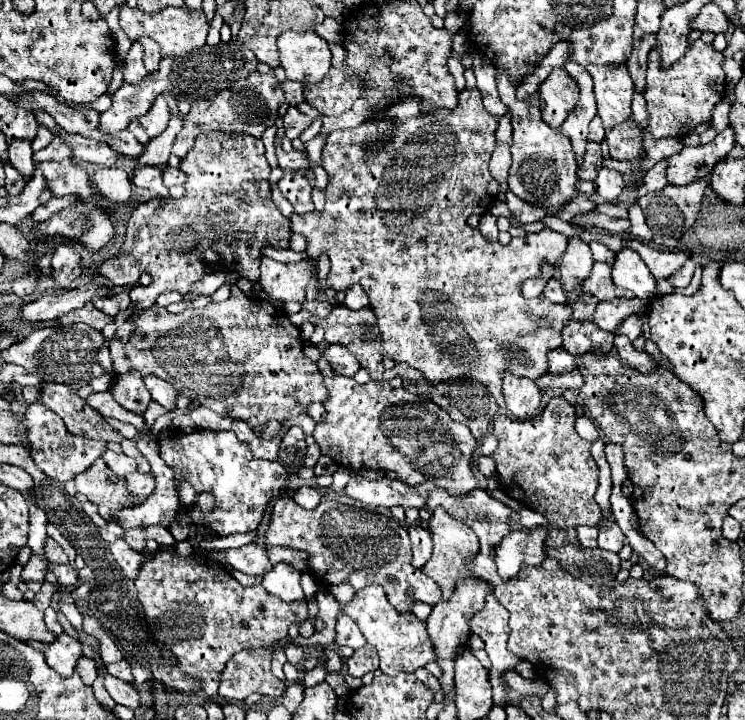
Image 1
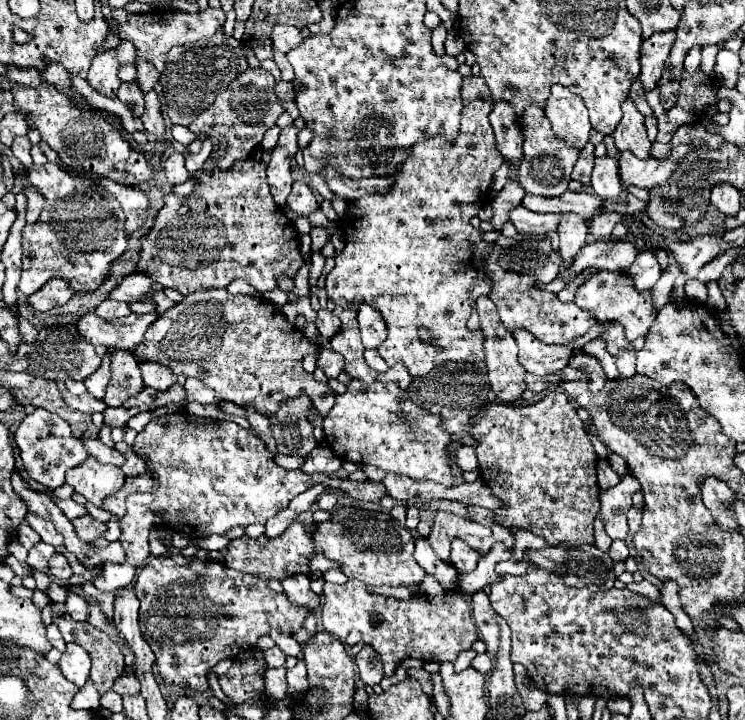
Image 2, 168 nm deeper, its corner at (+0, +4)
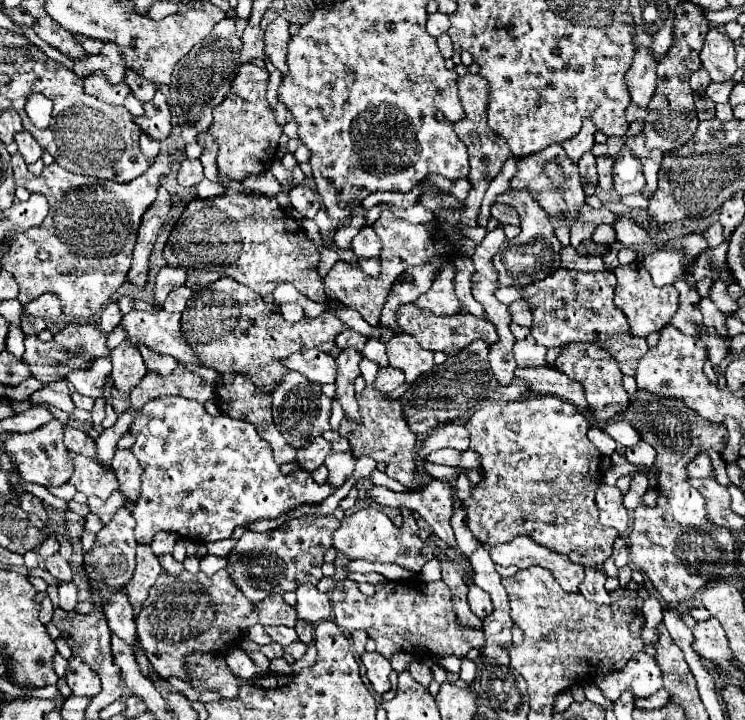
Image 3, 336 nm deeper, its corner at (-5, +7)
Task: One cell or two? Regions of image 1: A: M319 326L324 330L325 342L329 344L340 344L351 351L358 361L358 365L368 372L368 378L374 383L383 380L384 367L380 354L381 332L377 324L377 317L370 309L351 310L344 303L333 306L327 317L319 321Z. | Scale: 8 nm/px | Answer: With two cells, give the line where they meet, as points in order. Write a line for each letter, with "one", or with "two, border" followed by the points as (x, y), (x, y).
A: one

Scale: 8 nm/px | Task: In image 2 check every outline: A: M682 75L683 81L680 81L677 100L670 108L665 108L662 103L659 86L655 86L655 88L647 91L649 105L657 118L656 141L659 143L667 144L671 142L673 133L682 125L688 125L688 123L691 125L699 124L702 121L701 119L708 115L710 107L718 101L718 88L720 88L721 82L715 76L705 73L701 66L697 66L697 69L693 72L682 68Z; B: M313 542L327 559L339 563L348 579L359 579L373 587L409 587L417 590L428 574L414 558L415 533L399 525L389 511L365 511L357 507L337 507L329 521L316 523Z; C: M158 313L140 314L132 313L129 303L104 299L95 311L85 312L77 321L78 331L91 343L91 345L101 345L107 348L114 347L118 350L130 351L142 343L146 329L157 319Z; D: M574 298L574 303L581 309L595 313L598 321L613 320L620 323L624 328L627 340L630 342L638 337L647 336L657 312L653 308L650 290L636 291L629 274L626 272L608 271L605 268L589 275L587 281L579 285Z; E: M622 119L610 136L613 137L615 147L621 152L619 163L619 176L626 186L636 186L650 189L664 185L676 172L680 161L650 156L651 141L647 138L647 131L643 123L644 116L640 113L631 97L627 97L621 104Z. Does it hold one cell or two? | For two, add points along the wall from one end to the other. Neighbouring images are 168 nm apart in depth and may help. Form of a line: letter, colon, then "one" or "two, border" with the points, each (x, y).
A: one
B: one
C: two, border (94, 313), (107, 320), (131, 313)
D: one
E: two, border (621, 152), (623, 150), (630, 150), (641, 158), (649, 157)

